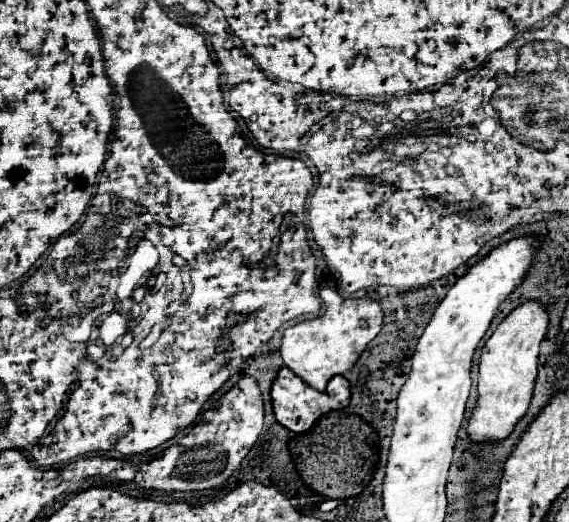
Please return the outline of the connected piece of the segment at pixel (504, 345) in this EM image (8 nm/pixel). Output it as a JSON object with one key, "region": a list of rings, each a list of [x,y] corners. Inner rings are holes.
{"region":[[[525,302],[497,326],[497,330],[481,348],[477,404],[471,410],[467,424],[467,434],[473,444],[499,444],[525,416],[533,398],[539,344],[545,338],[547,324],[549,316],[539,302]]]}

